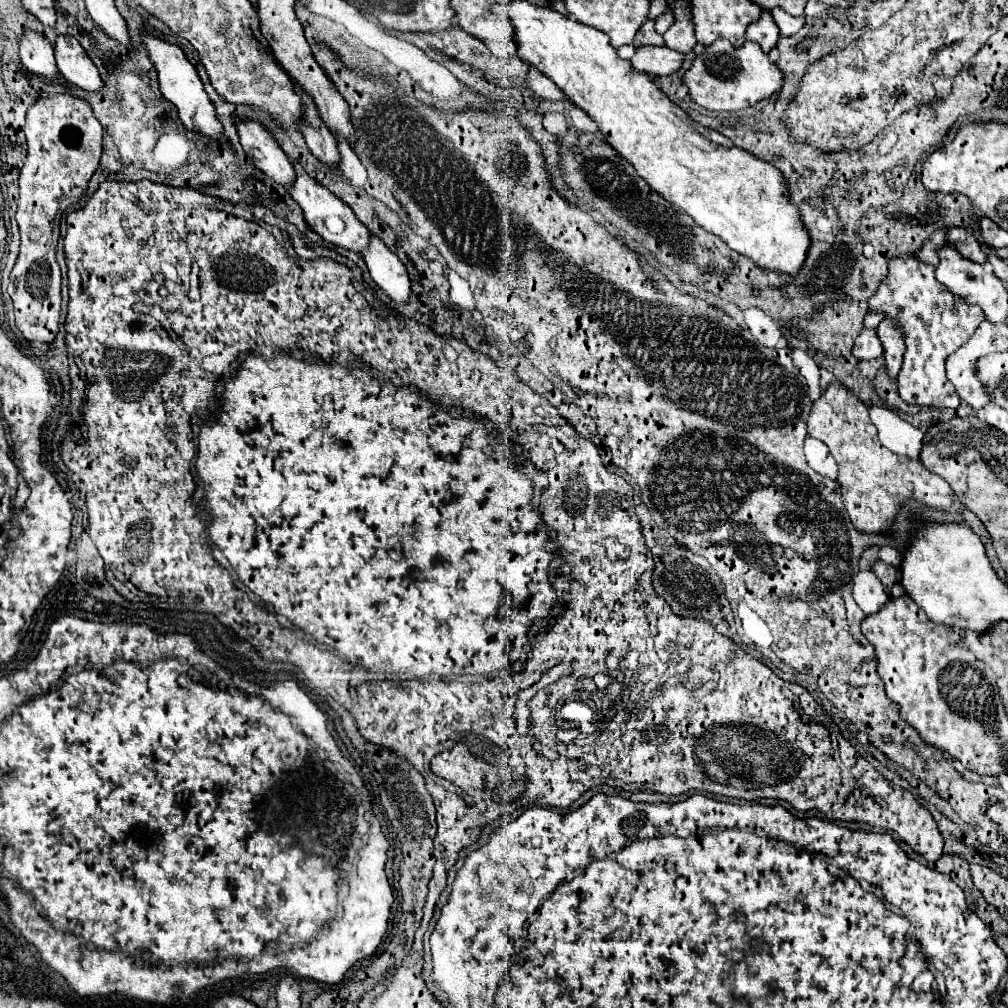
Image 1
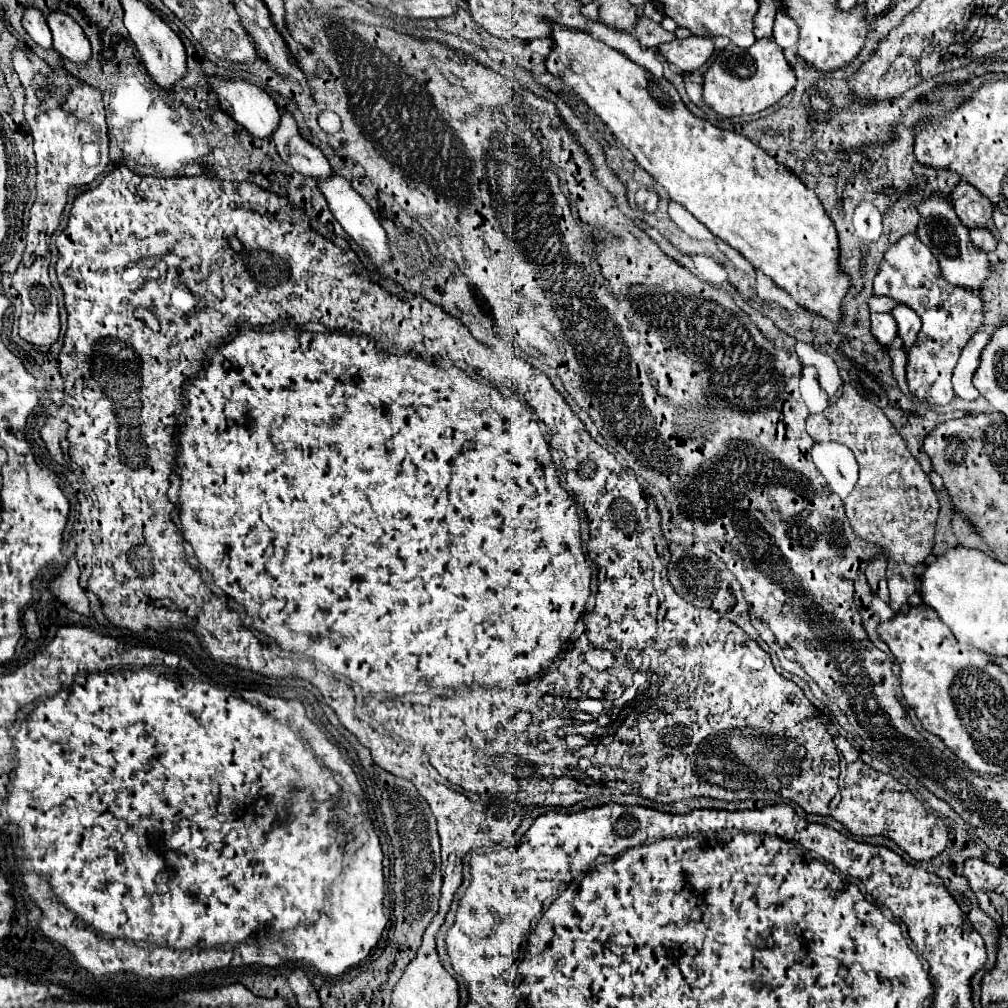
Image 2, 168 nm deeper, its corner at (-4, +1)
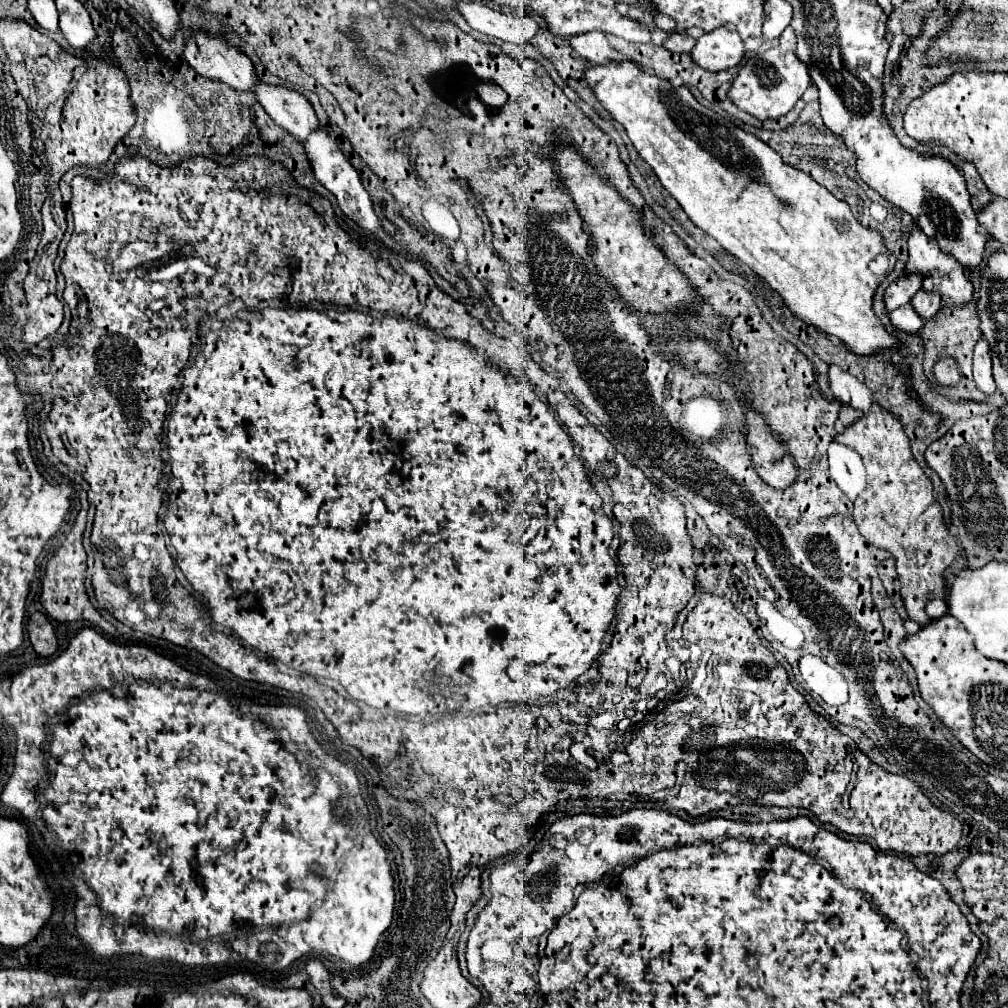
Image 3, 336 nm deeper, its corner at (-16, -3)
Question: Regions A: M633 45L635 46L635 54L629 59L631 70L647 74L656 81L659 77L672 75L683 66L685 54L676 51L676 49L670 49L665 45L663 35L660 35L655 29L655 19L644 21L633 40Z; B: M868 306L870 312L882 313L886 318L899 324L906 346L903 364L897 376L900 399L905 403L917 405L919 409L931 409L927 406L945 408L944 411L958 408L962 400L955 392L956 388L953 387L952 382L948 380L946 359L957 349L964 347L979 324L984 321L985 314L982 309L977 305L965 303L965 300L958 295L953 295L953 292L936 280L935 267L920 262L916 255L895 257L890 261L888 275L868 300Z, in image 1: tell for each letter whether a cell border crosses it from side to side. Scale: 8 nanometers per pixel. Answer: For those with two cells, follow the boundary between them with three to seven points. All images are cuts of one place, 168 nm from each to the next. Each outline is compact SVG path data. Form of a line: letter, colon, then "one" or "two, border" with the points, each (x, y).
A: two, border (664, 45), (641, 45), (635, 47)
B: one

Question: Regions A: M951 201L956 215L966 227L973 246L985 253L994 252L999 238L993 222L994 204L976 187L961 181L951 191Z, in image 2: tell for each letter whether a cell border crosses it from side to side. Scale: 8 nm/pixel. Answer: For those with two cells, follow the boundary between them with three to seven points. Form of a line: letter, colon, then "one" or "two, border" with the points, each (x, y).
A: two, border (969, 228), (986, 226), (995, 233)

